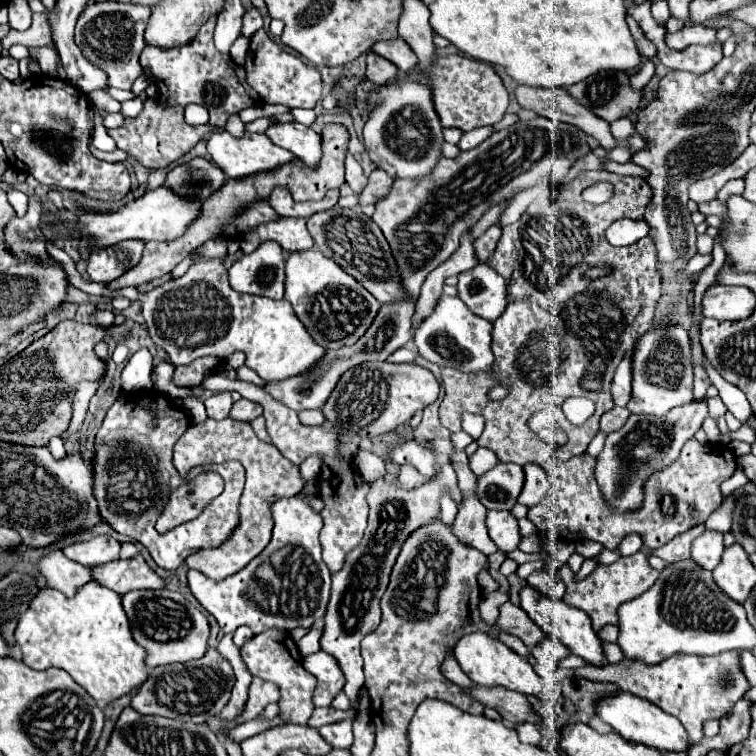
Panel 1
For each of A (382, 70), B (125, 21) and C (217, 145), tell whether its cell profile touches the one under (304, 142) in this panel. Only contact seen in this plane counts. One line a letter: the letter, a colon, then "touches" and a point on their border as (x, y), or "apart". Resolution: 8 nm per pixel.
A: apart
B: apart
C: touches (280, 146)

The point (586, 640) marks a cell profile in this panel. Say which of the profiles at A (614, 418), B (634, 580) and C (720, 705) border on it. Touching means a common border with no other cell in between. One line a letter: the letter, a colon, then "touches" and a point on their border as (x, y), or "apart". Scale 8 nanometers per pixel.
A: apart
B: touches (582, 611)
C: touches (596, 666)

